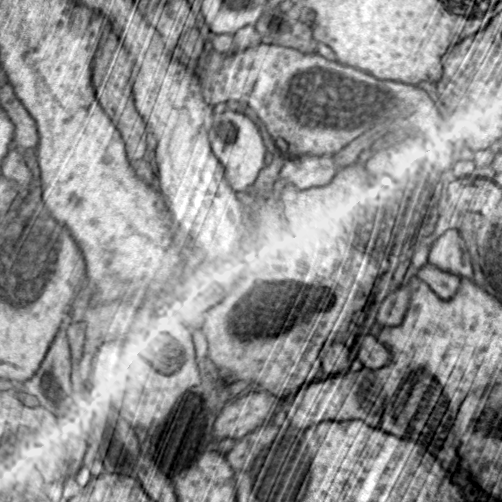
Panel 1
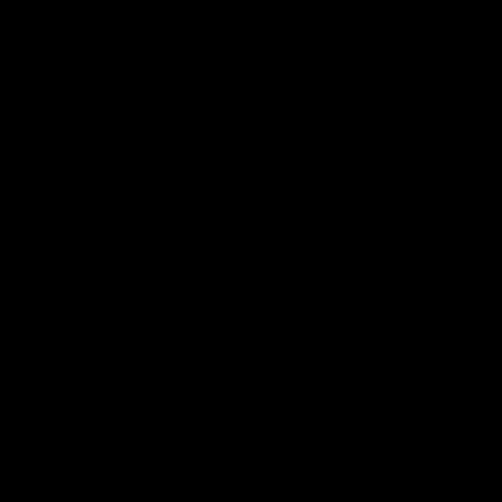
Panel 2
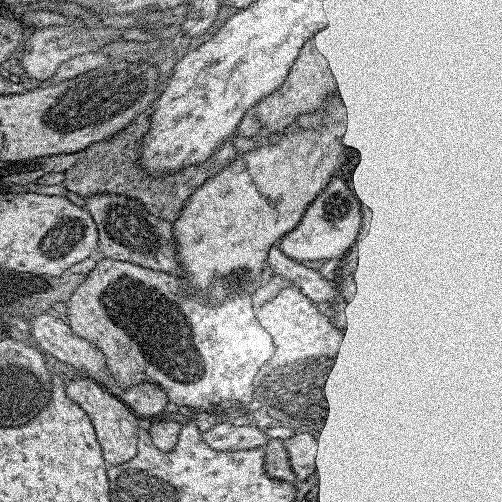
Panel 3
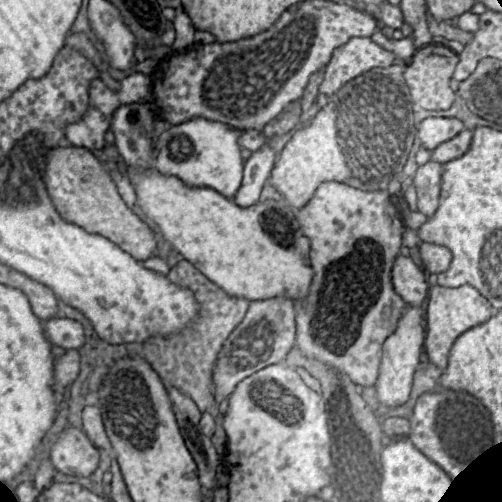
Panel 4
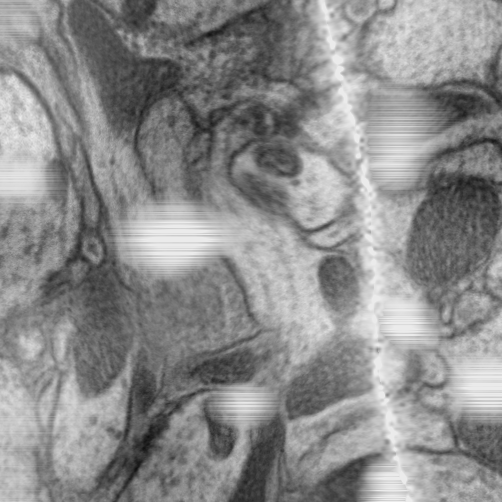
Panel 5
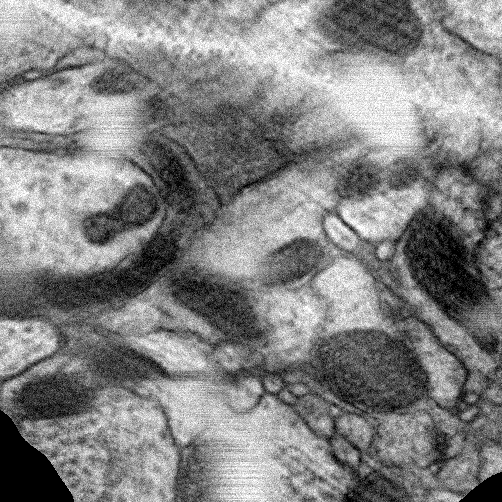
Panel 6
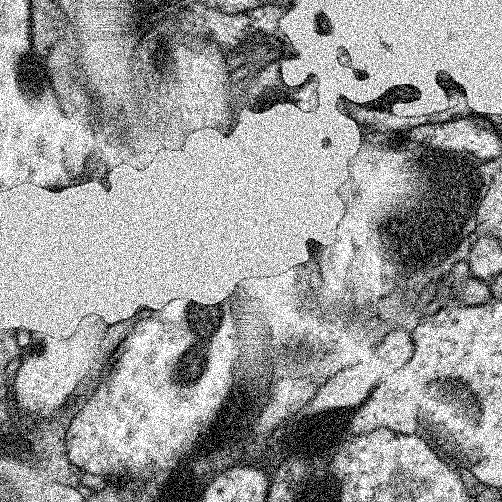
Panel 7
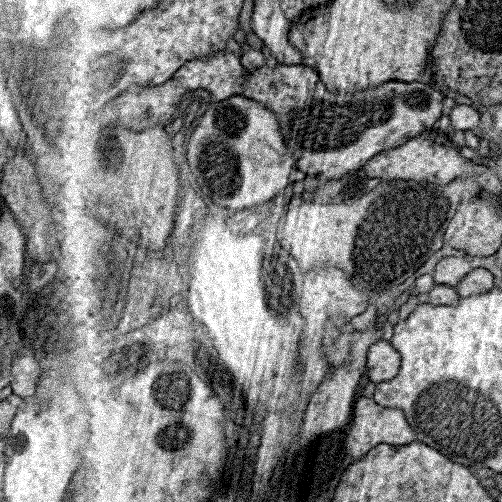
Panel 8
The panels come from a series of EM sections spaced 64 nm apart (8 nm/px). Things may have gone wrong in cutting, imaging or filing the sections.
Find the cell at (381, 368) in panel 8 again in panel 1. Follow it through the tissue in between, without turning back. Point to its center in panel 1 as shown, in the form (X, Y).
(374, 354)

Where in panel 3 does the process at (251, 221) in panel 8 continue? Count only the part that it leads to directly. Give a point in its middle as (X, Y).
(318, 292)

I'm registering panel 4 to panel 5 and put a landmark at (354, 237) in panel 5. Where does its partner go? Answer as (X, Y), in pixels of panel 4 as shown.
(269, 181)

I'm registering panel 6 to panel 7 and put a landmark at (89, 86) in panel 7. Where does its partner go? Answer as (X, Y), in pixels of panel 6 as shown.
(267, 17)

